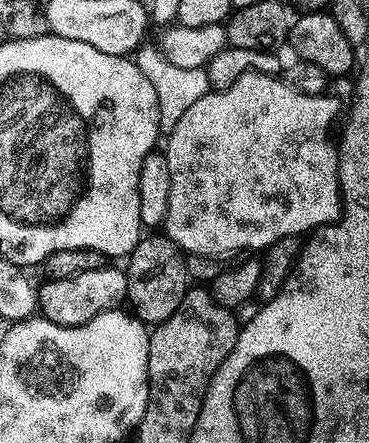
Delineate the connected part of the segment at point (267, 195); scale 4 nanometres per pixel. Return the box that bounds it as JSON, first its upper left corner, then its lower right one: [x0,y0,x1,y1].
[162,70,342,256]

